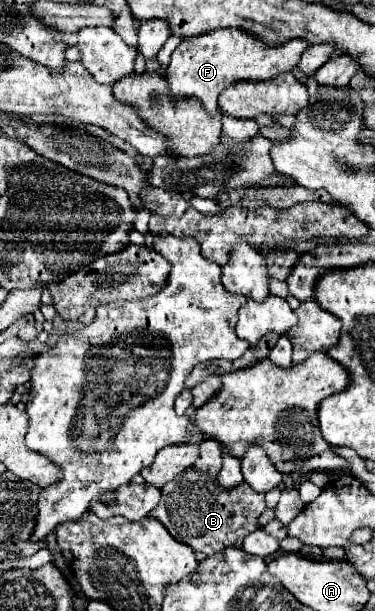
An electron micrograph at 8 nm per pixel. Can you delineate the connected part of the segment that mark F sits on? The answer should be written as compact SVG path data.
M214 29L186 37L172 53L172 61L166 69L166 79L174 97L198 97L202 105L214 113L218 109L218 95L234 81L268 81L282 71L290 71L298 65L306 51L306 39L290 39L280 47L268 47L262 39L244 29Z

